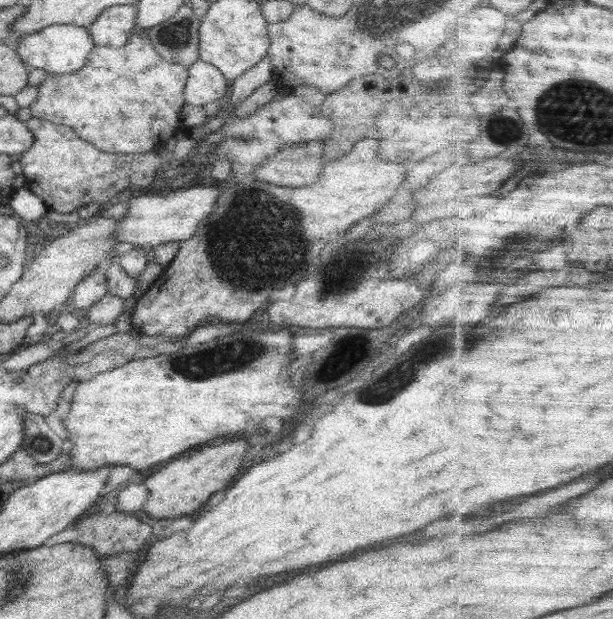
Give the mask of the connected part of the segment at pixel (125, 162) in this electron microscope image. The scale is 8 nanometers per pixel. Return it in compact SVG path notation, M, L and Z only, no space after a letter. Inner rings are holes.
M32 116L26 120L25 125L33 136L32 145L22 153L22 157L19 160L22 175L25 177L25 186L34 195L40 197L50 212L70 214L75 209L79 209L92 201L98 202L98 204L108 202L114 196L117 197L116 193L120 193L126 187L131 187L132 185L134 187L142 187L142 185L148 187L154 181L156 169L164 161L154 151L138 150L136 154L108 153L102 151L95 145L92 145L92 143L86 142L84 139L79 139L70 127L38 119L36 116Z

